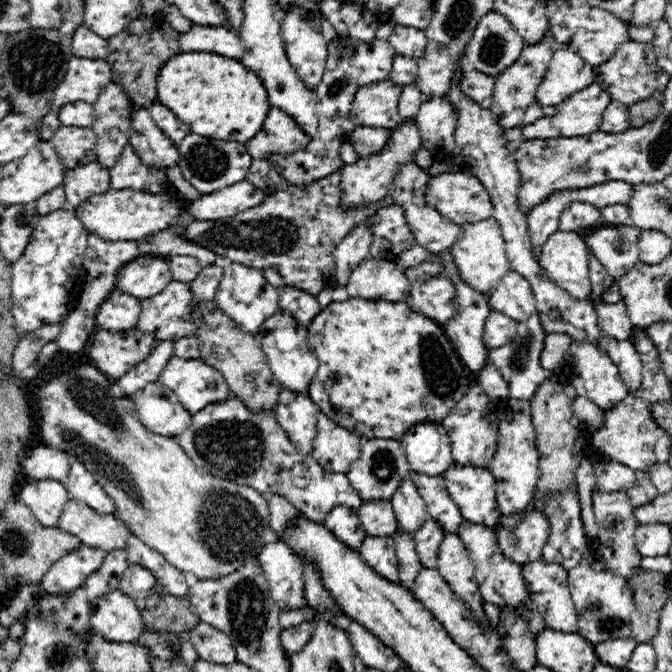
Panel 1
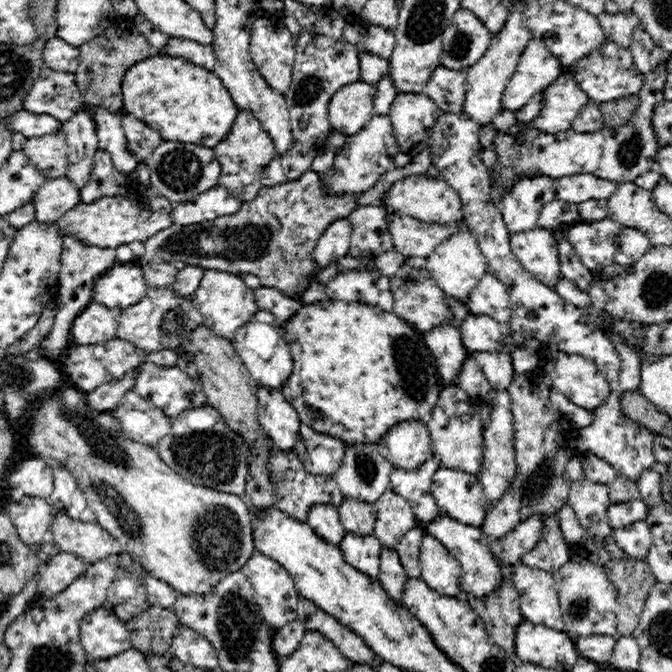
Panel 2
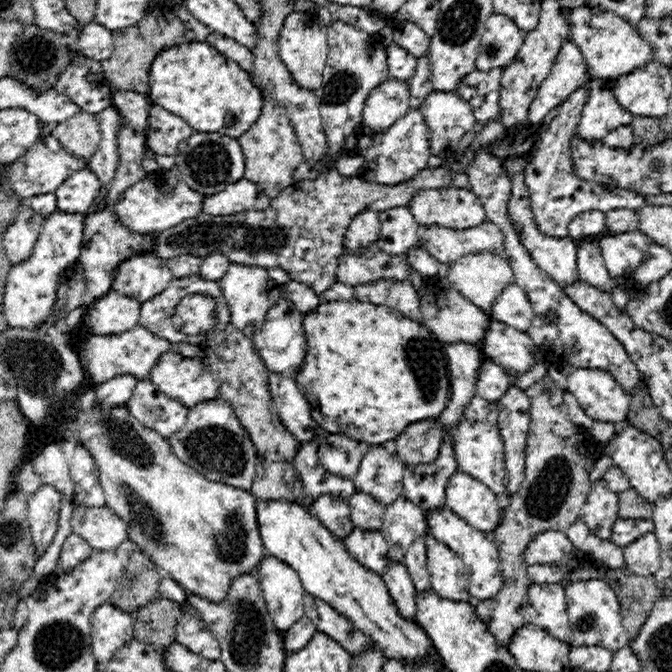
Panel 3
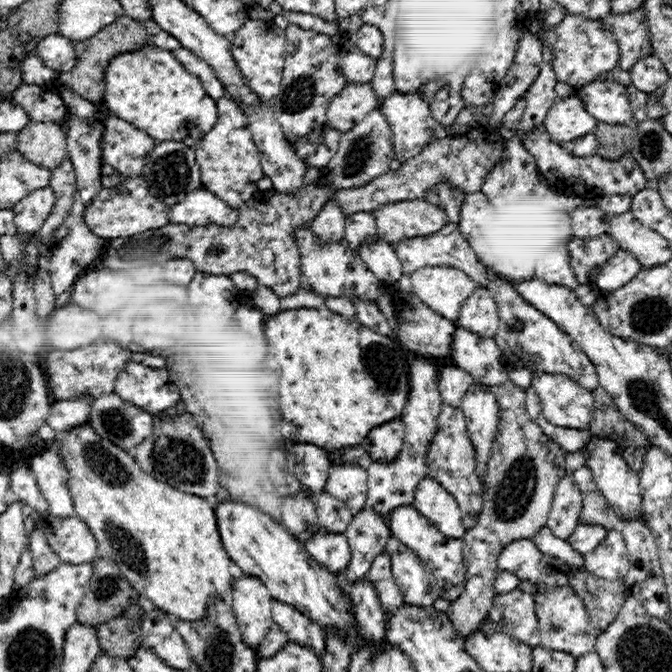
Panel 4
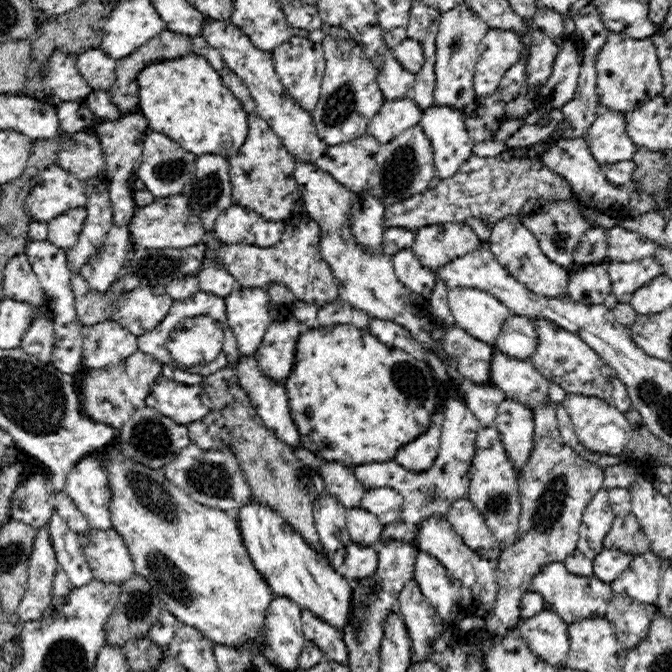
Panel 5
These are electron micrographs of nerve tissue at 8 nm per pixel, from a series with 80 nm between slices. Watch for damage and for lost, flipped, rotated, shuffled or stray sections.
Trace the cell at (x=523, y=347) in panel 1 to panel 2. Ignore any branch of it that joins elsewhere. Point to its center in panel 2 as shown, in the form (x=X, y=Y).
(x=498, y=370)

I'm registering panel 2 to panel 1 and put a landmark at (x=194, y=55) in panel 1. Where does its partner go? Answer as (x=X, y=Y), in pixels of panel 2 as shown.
(x=167, y=63)

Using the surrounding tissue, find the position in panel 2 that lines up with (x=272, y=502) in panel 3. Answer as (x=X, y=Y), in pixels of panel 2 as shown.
(x=257, y=506)

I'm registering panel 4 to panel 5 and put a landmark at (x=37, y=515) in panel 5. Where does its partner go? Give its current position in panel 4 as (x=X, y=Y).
(x=2, y=501)

